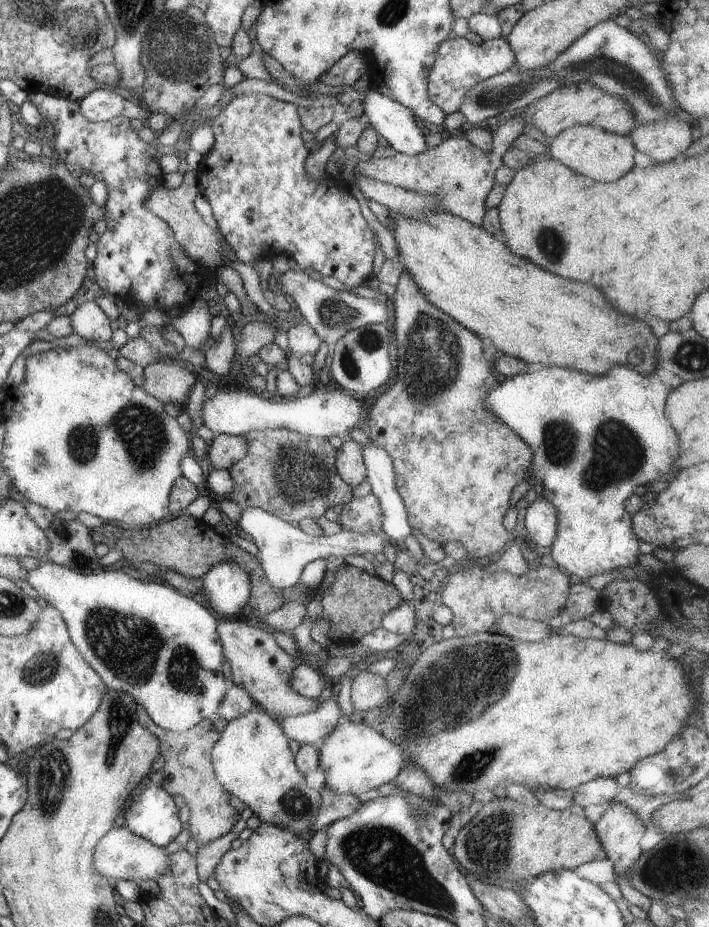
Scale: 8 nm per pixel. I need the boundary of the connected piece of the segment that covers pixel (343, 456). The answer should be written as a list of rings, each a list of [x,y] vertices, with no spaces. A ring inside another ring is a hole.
[[[351,438],[343,441],[342,447],[336,451],[335,463],[337,471],[340,473],[342,480],[354,488],[367,478],[367,468],[363,459],[363,446]]]

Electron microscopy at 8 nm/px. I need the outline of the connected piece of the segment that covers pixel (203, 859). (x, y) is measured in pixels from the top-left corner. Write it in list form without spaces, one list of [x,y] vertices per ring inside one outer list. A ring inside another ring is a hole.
[[[230,831],[209,843],[203,844],[196,855],[197,871],[199,879],[207,882],[215,872],[215,866],[218,864],[221,856],[231,848],[232,841],[238,838],[238,835]]]

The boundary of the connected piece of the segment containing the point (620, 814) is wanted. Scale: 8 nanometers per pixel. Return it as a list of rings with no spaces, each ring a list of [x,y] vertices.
[[[611,802],[610,806],[603,812],[602,816],[594,826],[595,831],[598,833],[598,838],[601,840],[601,845],[605,850],[608,859],[614,863],[615,880],[630,905],[635,904],[638,908],[648,911],[651,907],[651,898],[645,894],[639,893],[638,890],[631,887],[631,882],[627,879],[626,874],[631,869],[631,866],[640,858],[643,853],[640,847],[640,841],[644,836],[646,826],[643,824],[634,812],[627,808],[624,804],[618,802]]]

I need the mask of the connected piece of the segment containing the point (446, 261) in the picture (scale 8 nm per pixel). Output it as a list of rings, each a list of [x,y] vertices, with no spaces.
[[[390,211],[389,217],[388,228],[397,242],[398,258],[405,270],[412,275],[426,300],[442,312],[450,314],[456,322],[472,330],[476,336],[490,338],[500,352],[524,362],[566,366],[592,374],[608,372],[608,368],[611,369],[614,365],[628,365],[641,373],[658,370],[659,338],[656,338],[644,321],[632,320],[612,310],[612,306],[604,300],[604,294],[596,286],[572,282],[554,276],[538,268],[536,264],[526,264],[526,260],[520,260],[520,256],[512,256],[504,241],[486,232],[482,226],[476,226],[452,213],[430,211],[419,219],[413,219]]]

